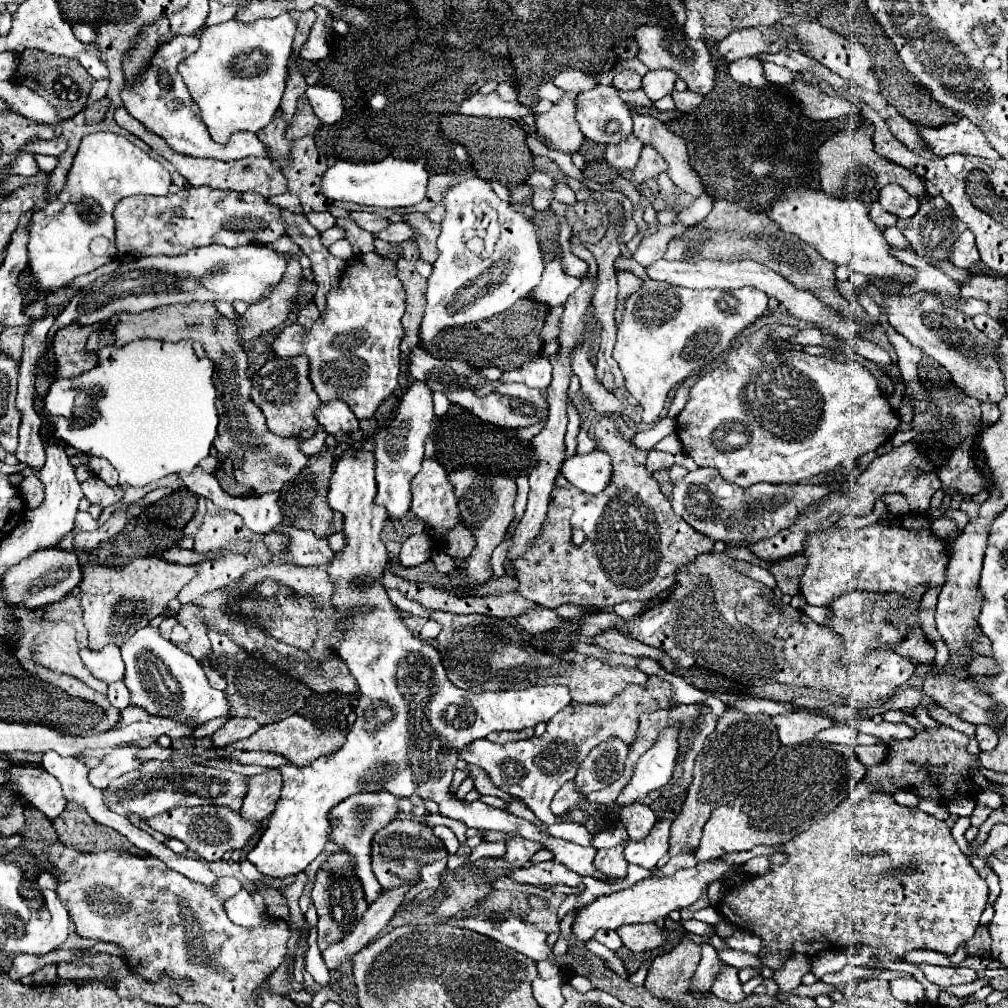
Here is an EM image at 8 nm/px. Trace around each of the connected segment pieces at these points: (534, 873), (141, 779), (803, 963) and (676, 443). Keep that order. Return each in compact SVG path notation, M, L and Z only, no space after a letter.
M540 862L530 868L520 870L506 870L506 878L512 878L512 882L528 882L528 884L566 884L566 886L578 886L582 882L580 874L564 868L564 864L556 862Z
M148 760L144 762L144 766L140 766L138 770L132 770L120 778L116 778L116 784L110 784L106 790L104 790L104 804L124 816L124 818L132 818L134 814L138 816L138 820L148 820L156 814L162 814L166 812L168 808L174 808L174 806L202 806L202 804L216 804L216 806L228 806L232 810L240 810L242 808L242 800L246 796L248 788L246 788L246 776L242 774L236 774L236 772L230 772L230 770L214 770L214 768L208 768L208 766L200 766L200 764L192 764L192 762L180 762L176 764L176 760L166 760L166 762L160 762L160 760Z
M790 956L780 970L774 970L774 982L778 984L780 992L792 992L800 986L800 978L810 972L810 958L804 956Z
M670 434L670 436L666 436L664 440L660 440L654 448L656 448L656 450L670 452L670 454L678 454L678 452L682 450L682 444L680 444L680 440L676 438L676 434Z

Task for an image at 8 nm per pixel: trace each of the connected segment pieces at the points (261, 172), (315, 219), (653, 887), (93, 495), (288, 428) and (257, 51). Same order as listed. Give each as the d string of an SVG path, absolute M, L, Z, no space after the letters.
M124 106L116 108L114 120L116 120L118 126L122 126L130 134L138 136L140 140L144 140L154 152L158 152L168 162L172 162L174 168L176 168L176 172L180 172L194 188L198 188L198 186L210 186L210 188L218 188L218 190L238 190L238 192L254 190L254 192L262 194L264 198L272 198L276 194L284 194L284 186L288 186L288 180L284 180L284 174L280 172L280 168L276 168L268 158L250 156L250 158L236 160L236 162L220 162L220 160L210 160L210 158L192 158L192 156L184 156L184 154L172 152L172 148L168 148L168 144L164 144L164 140L160 140L158 136L154 136L152 132L148 132L136 118L132 118L128 114L128 110Z
M310 212L310 214L306 214L306 218L308 218L320 232L328 230L328 228L336 222L336 218L332 218L330 212Z
M708 860L708 862L700 862L694 868L678 870L672 876L666 876L666 878L646 878L646 880L634 884L632 888L600 896L592 904L576 910L576 916L574 916L574 922L572 922L572 932L574 932L574 936L578 940L586 942L600 928L616 930L618 926L624 926L624 924L656 922L658 918L668 916L668 912L672 912L672 910L680 910L680 908L692 906L700 898L702 890L706 890L712 882L720 880L722 874L726 874L730 868L732 866L728 866L728 864L720 864L716 860Z
M96 476L88 478L86 482L82 482L82 492L84 492L84 498L90 504L98 504L102 508L118 504L122 500L122 496L124 496L124 490L114 490L108 484L100 482Z
M306 356L276 358L276 360L266 362L252 376L250 396L252 396L252 402L256 406L260 406L260 410L264 412L266 426L270 428L270 432L274 432L278 436L292 436L298 432L304 438L314 436L314 430L318 428L314 412L320 406L320 400L308 378L308 358Z
M280 14L276 18L262 18L250 24L228 20L216 26L204 26L200 36L200 48L180 62L178 72L184 78L184 84L202 112L202 120L208 128L208 134L214 142L226 144L236 132L260 132L272 120L274 112L280 106L284 88L286 88L286 64L292 54L296 22L290 14Z

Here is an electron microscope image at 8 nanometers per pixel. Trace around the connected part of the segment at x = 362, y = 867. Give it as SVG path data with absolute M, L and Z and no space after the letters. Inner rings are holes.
M388 792L354 794L354 796L346 798L344 802L340 802L336 808L332 808L332 812L330 812L332 818L340 820L340 826L330 830L330 840L334 844L338 844L340 848L348 850L354 856L354 860L356 860L356 876L362 880L364 894L366 894L368 902L374 902L382 892L382 886L378 884L378 880L374 878L372 868L370 868L370 842L372 842L372 836L380 828L384 828L388 822L392 822L398 816L398 810L396 810L398 800L400 800L398 796L390 796Z

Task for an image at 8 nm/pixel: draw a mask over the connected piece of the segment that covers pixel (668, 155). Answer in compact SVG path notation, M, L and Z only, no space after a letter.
M650 114L634 116L634 134L644 140L644 144L652 144L664 156L668 162L668 176L680 190L692 194L694 198L700 198L704 194L702 180L690 168L686 144L680 136L668 132L666 126Z

